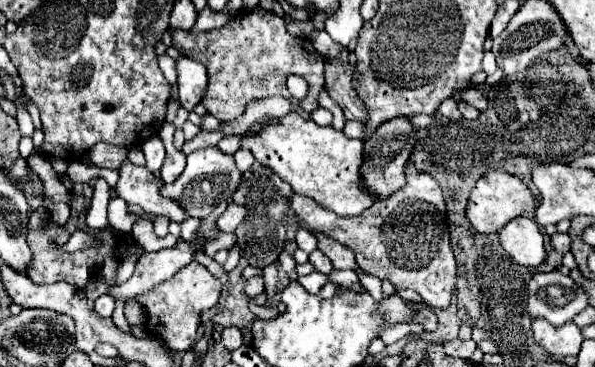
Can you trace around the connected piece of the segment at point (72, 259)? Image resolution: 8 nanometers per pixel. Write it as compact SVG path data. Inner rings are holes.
M71 194L71 219L67 221L65 227L59 227L55 225L53 221L49 223L49 227L41 227L41 221L49 215L45 207L39 207L31 213L29 217L29 233L27 233L27 241L29 241L29 247L33 251L33 263L29 267L29 279L37 285L47 285L47 283L57 283L57 281L67 281L75 287L85 287L85 283L89 281L91 275L95 275L99 269L101 269L101 263L103 263L103 257L105 255L111 255L113 253L113 245L117 245L117 237L121 237L121 233L117 233L115 229L89 229L85 225L85 219L83 219L83 211L88 209L88 205L85 203L82 195ZM75 229L83 229L87 231L89 235L97 237L97 243L91 245L89 249L83 249L79 253L67 253L63 251L63 245L69 241L69 237L75 233Z

